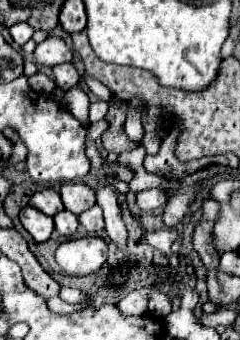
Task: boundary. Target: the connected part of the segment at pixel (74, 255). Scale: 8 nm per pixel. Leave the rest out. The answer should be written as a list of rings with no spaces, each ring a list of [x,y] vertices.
[[[98,235],[64,241],[56,249],[56,261],[68,275],[96,273],[108,259],[108,245]]]

